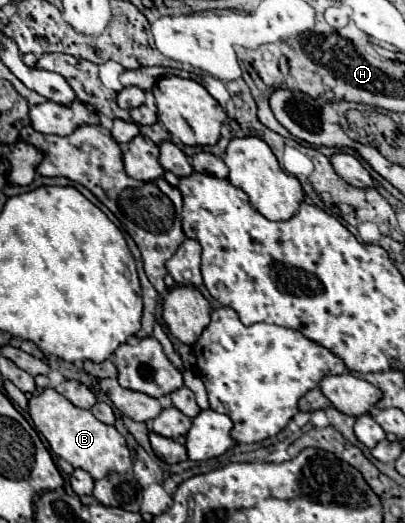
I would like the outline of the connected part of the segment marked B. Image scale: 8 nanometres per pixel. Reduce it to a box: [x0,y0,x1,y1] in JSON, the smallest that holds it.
[29,388,131,480]

